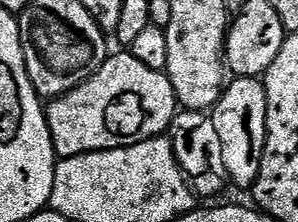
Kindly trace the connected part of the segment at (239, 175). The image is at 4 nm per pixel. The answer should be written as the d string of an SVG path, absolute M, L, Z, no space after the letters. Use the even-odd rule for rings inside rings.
M231 78L212 108L212 120L220 135L221 166L225 178L238 187L253 188L260 173L266 140L266 85L261 78ZM231 82L231 83L230 83Z

